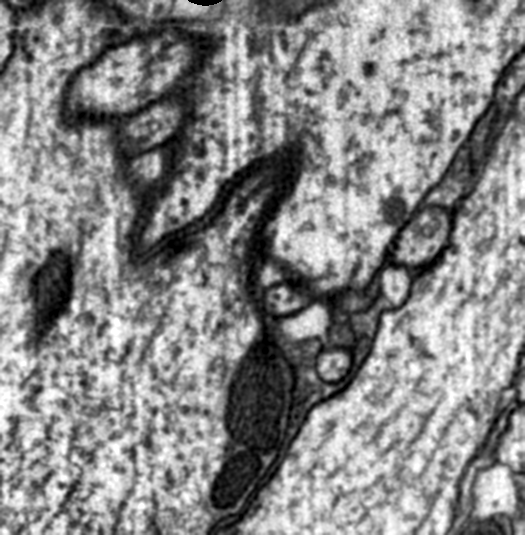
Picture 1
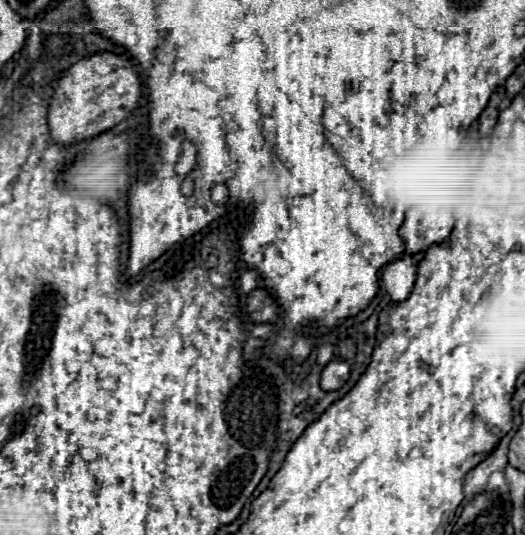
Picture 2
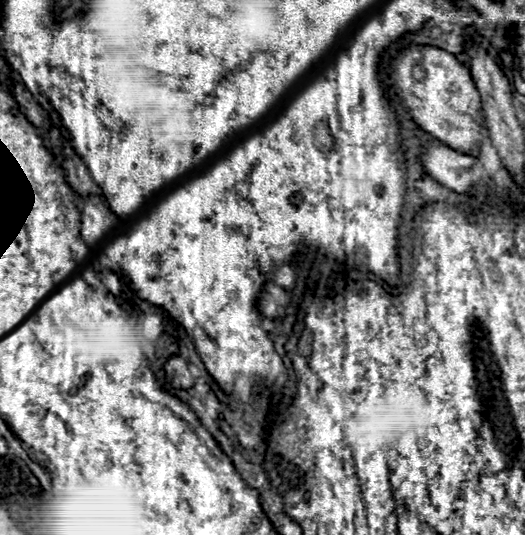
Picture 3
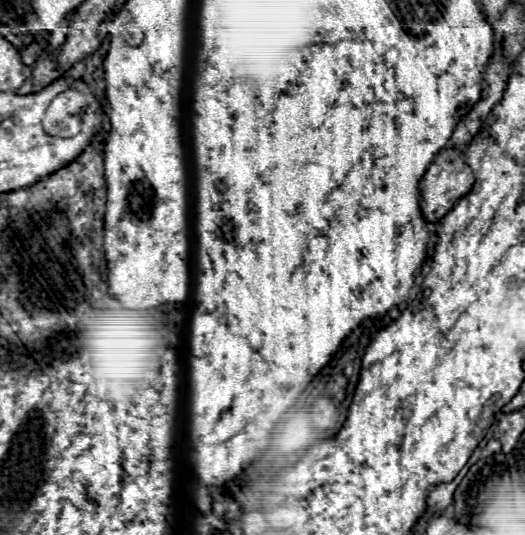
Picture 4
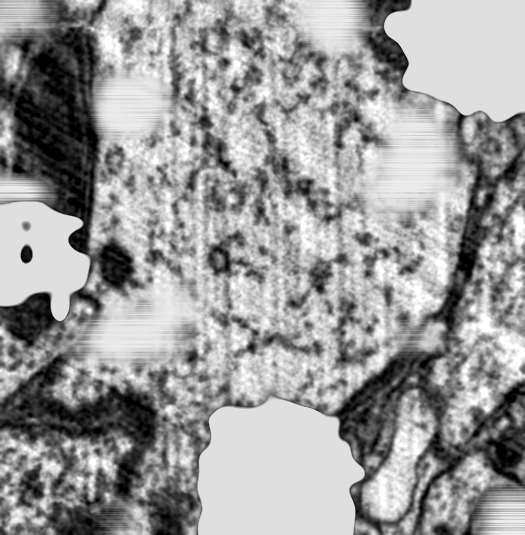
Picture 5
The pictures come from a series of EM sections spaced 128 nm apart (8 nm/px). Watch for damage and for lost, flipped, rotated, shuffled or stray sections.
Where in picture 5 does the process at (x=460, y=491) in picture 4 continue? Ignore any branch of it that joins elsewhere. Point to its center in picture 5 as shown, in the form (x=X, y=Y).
(x=511, y=454)

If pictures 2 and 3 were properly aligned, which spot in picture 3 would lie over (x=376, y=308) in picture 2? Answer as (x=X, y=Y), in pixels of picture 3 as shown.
(x=135, y=294)

